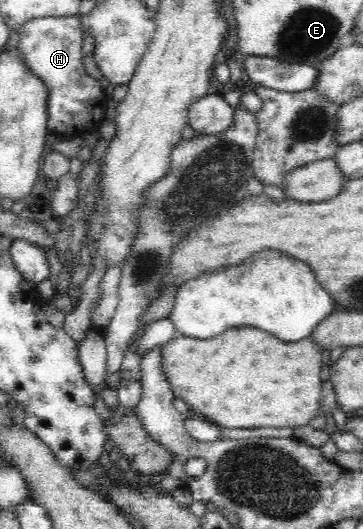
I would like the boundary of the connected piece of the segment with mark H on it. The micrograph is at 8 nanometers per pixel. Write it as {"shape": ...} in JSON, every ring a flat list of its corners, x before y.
{"shape":[[80,16,30,19,18,31,19,50,27,66,48,86,48,133,70,137,96,131,105,120,108,99,99,81,91,78,82,64,81,45,86,34]]}

